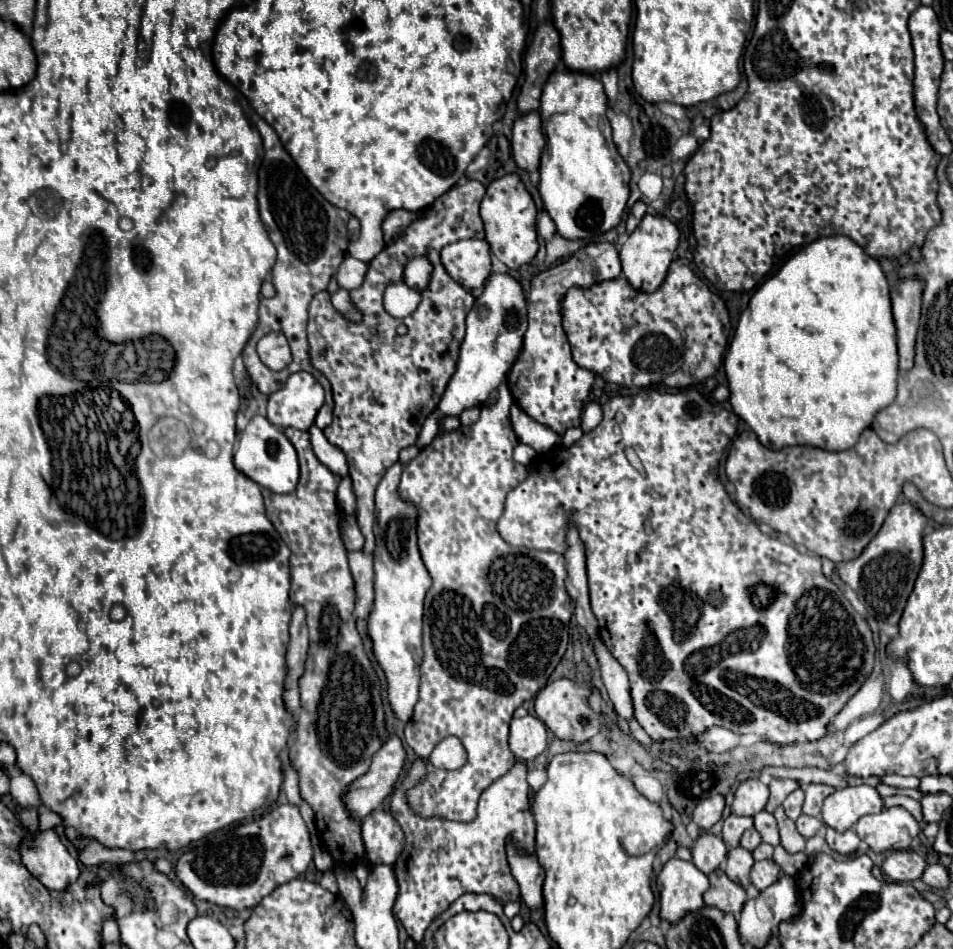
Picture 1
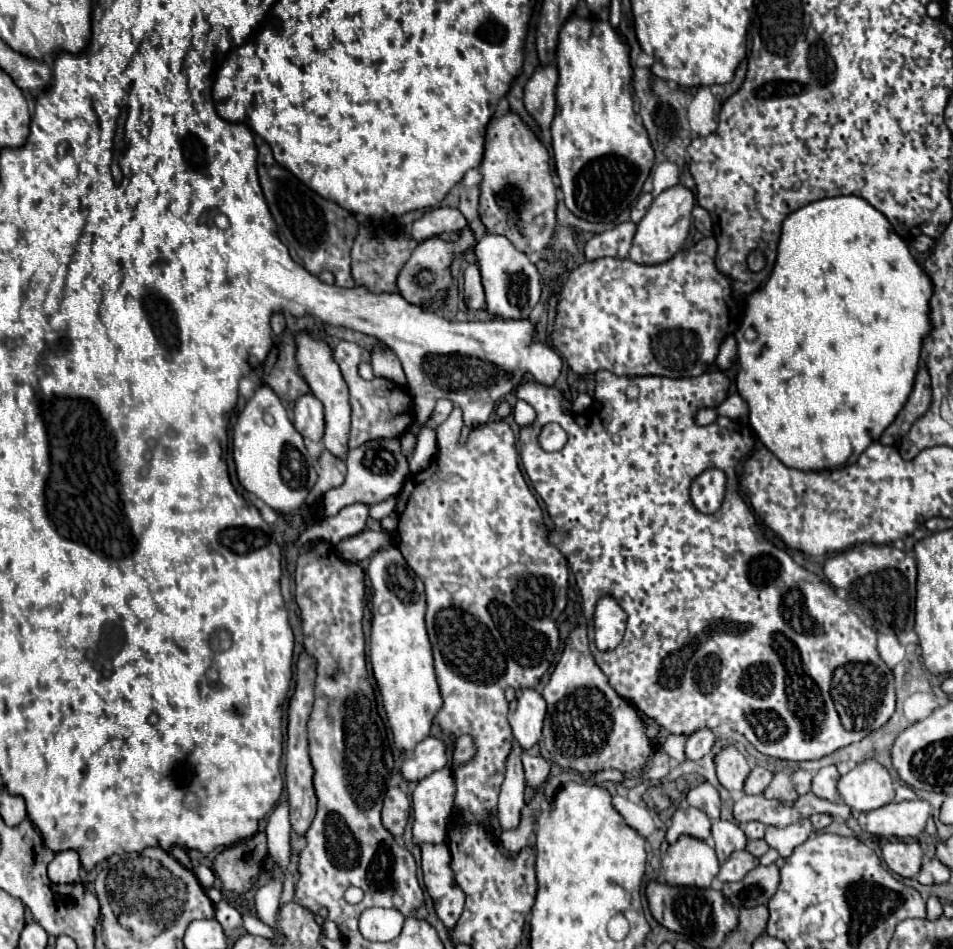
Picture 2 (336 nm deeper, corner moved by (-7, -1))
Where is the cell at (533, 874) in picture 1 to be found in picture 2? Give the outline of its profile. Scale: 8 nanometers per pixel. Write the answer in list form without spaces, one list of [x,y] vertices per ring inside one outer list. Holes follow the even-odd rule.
[[[515,742],[507,758],[507,774],[499,794],[499,824],[503,830],[515,830],[525,808],[525,776],[521,766],[521,746]]]

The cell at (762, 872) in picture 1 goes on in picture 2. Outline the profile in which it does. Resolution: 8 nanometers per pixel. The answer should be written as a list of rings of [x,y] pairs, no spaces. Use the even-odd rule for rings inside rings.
[[[741,850],[741,852],[731,854],[731,858],[721,866],[717,878],[721,882],[737,882],[737,880],[743,880],[745,874],[757,866],[759,866],[759,860],[747,850]]]

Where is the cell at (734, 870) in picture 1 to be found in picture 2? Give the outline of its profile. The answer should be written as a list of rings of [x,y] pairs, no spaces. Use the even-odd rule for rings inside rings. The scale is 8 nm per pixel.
[[[717,820],[711,826],[711,838],[721,864],[727,862],[727,858],[735,850],[743,850],[747,846],[747,838],[743,830],[735,822],[727,822],[727,820]]]

